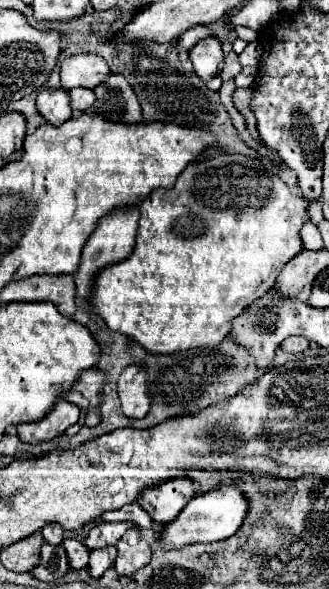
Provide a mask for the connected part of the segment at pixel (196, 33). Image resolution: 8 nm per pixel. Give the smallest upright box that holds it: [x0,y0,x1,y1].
[180,27,214,51]

